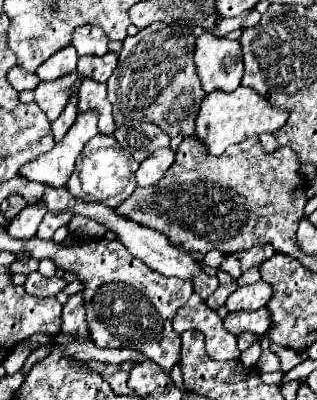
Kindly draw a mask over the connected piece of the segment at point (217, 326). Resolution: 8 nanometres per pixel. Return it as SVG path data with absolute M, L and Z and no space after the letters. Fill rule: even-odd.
M194 293L190 297L190 301L176 311L172 323L174 323L174 331L178 331L178 333L184 333L188 329L204 333L206 351L214 361L240 359L236 335L232 335L224 329L224 323L218 317L218 313L208 309L204 305L204 301L200 299L200 295Z

